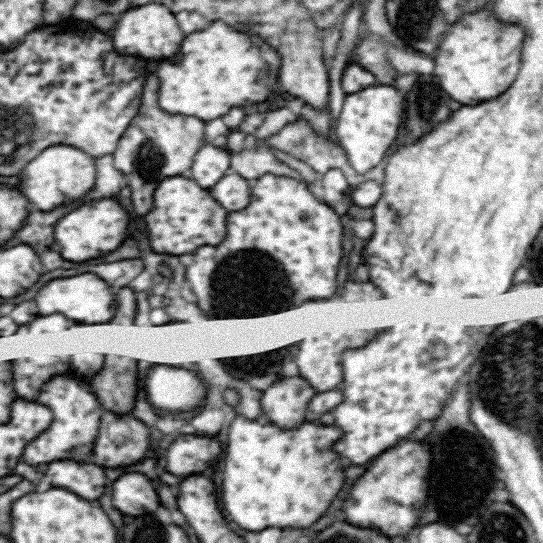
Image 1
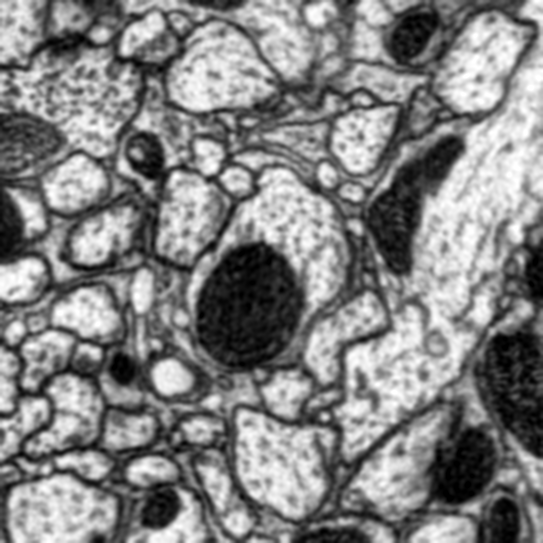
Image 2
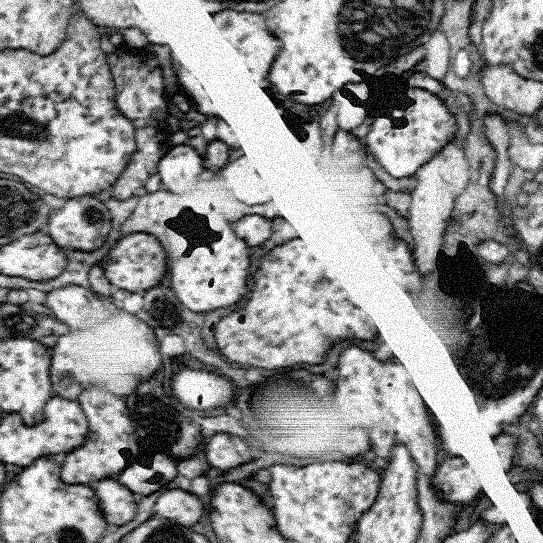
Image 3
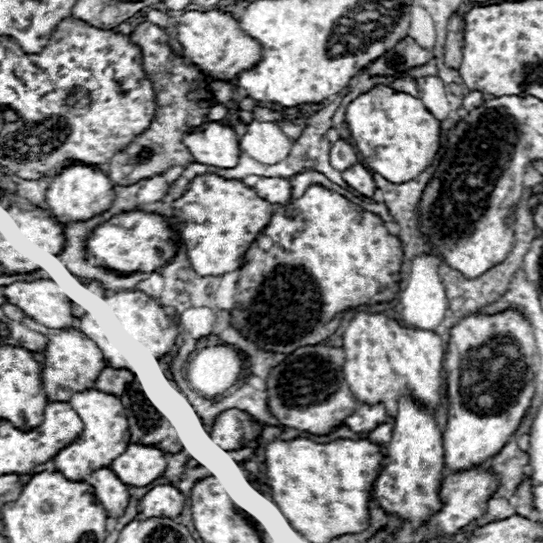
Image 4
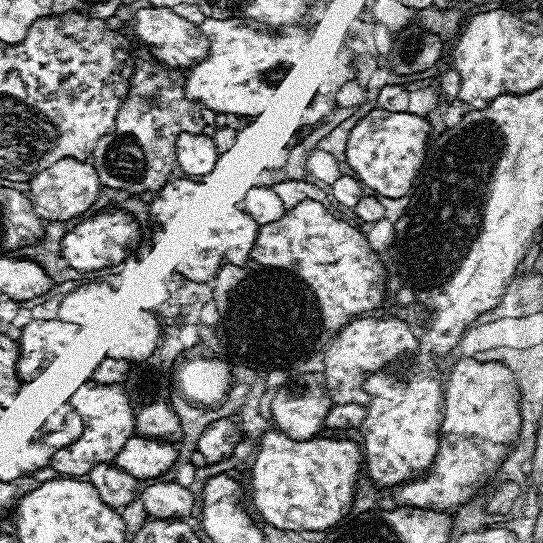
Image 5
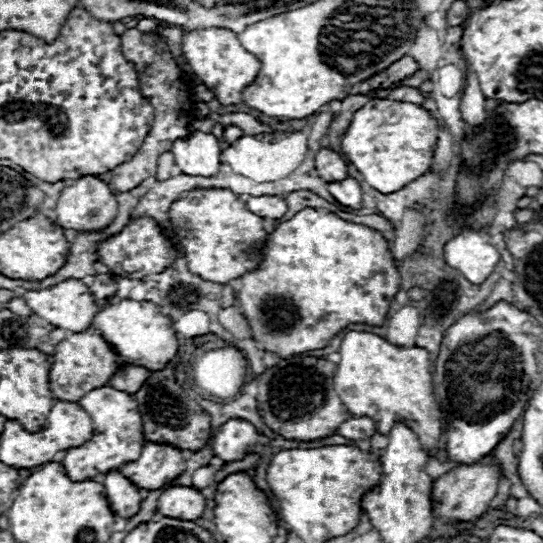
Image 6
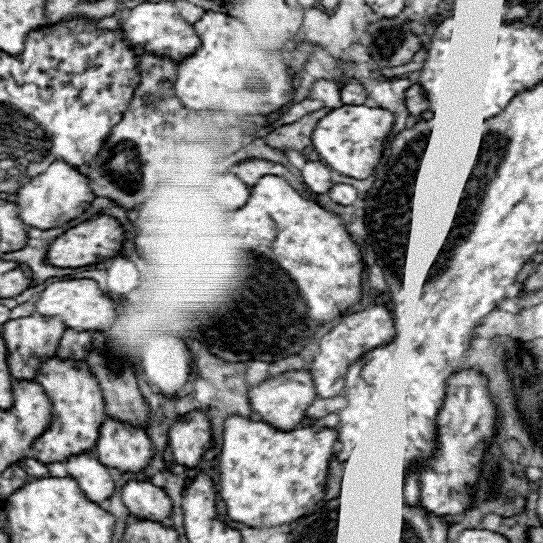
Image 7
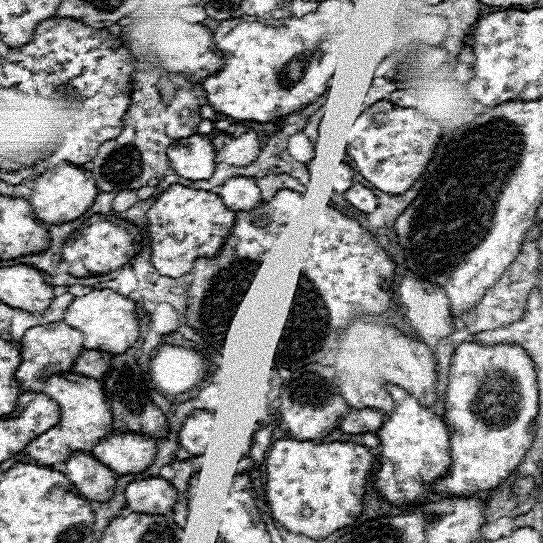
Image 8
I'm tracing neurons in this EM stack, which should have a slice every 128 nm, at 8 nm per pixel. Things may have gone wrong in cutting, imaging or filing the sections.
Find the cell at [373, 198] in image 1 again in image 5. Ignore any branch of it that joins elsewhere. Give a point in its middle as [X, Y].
[370, 210]

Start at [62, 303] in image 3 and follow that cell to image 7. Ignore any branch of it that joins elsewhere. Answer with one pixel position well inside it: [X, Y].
[3, 279]

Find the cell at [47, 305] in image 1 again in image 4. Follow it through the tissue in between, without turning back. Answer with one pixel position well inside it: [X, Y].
[139, 328]

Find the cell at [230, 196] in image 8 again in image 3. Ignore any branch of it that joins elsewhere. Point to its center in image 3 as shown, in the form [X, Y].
[255, 231]

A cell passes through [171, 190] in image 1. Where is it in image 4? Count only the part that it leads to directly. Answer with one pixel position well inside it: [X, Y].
[230, 217]

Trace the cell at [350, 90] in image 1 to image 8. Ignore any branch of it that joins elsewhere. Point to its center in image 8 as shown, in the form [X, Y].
[405, 99]

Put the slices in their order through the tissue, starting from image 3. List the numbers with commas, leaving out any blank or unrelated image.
3, 6, 4, 8, 5, 7, 2, 1

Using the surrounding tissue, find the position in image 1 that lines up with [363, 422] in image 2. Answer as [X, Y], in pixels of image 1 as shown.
[372, 426]

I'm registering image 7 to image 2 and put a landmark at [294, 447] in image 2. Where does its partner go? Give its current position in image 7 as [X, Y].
[285, 448]

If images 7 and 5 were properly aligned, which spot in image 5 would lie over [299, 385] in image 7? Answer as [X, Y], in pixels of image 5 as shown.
[311, 390]

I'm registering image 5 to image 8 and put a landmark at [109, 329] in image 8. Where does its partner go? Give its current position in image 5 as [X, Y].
[137, 341]

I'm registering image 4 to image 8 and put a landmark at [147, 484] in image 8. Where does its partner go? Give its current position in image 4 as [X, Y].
[152, 488]

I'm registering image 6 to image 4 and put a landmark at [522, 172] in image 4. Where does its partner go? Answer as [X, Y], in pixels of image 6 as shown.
[519, 177]

